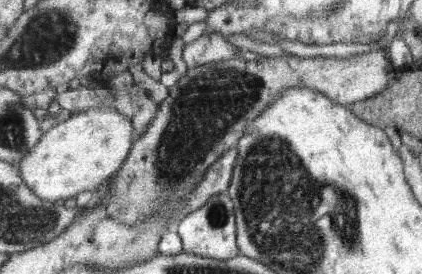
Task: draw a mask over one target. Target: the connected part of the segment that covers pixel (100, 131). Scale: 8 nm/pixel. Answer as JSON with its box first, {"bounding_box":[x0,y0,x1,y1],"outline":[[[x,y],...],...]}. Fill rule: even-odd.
{"bounding_box":[20,108,135,201],"outline":[[[89,108],[70,114],[64,121],[58,121],[43,133],[43,138],[23,159],[21,159],[20,176],[23,182],[46,201],[61,201],[67,198],[76,198],[77,194],[89,190],[97,191],[109,177],[114,177],[128,160],[129,153],[135,146],[135,131],[133,118],[113,108]]]}

